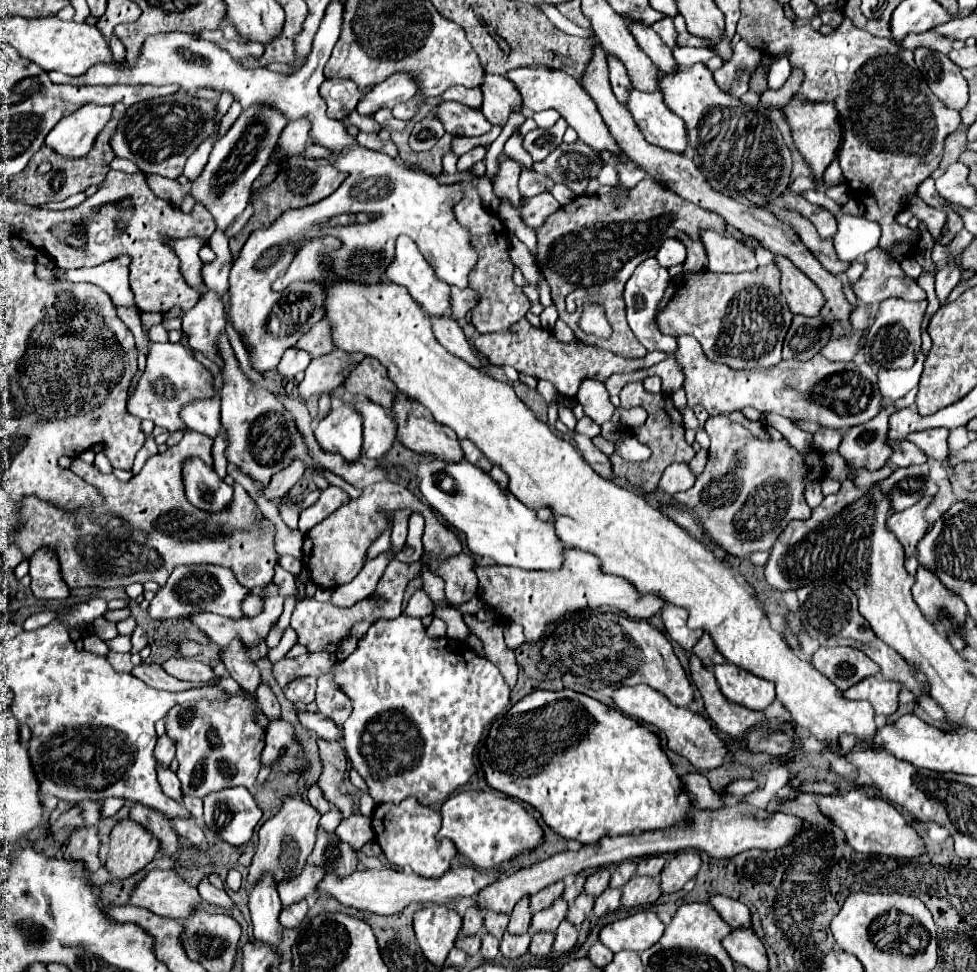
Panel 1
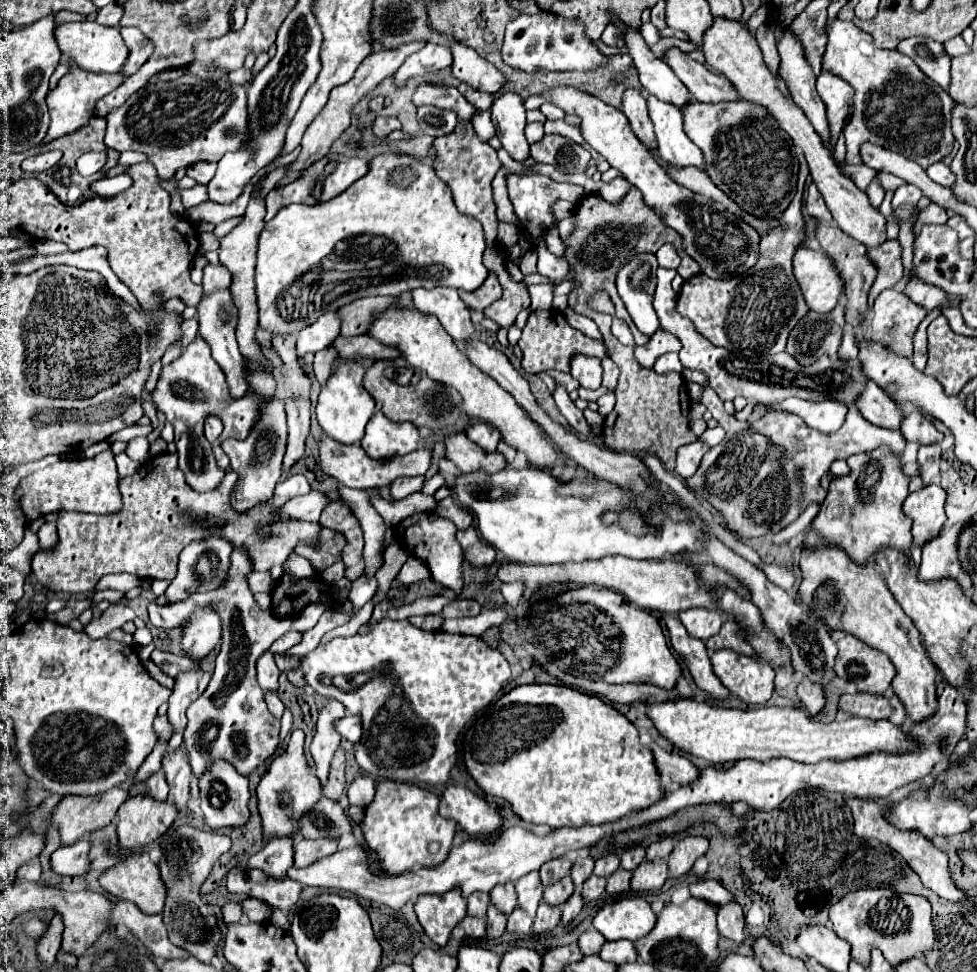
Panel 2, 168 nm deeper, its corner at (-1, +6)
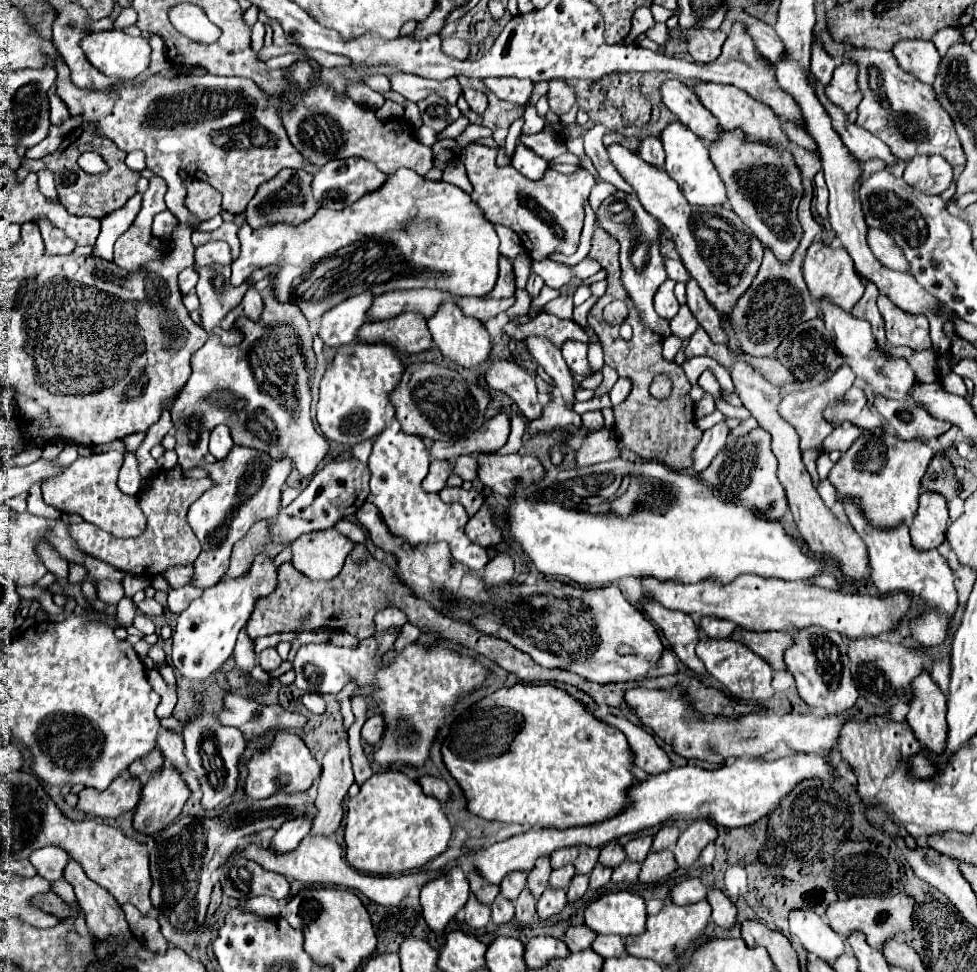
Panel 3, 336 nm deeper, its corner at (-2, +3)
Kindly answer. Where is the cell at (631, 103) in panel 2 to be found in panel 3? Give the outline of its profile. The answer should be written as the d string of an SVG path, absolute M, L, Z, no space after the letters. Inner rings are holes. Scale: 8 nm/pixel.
M645 138L645 140L641 142L639 156L641 156L647 164L653 164L655 168L663 168L665 152L663 152L661 140L657 140L657 138Z

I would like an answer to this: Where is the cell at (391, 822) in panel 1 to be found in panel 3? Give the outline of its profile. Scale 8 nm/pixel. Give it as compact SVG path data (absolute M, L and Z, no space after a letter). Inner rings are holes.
M399 770L375 772L361 786L361 792L347 800L345 858L361 872L397 876L421 868L445 852L449 838L451 824L441 812L439 800L423 794L419 784Z

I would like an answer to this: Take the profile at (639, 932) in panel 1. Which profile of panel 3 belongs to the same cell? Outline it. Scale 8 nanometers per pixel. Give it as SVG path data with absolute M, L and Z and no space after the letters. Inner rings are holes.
M617 890L603 894L585 908L585 924L597 934L637 936L645 930L645 902L641 896Z

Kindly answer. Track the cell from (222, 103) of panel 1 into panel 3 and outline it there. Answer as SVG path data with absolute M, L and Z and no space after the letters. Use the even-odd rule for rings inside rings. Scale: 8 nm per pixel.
M259 20L252 26L251 47L255 52L259 52L263 47L265 28Z

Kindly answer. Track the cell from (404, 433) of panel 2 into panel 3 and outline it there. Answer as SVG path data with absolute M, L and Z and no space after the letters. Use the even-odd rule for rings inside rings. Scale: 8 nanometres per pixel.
M397 420L391 422L389 428L381 432L381 436L373 444L373 452L369 456L371 468L371 492L369 502L375 504L391 532L409 540L409 544L417 546L421 542L447 542L455 562L465 564L471 570L483 570L489 562L487 548L471 542L465 536L465 524L469 520L467 510L455 502L447 504L439 498L439 492L425 492L421 482L429 472L429 452L419 436L409 436L401 430Z

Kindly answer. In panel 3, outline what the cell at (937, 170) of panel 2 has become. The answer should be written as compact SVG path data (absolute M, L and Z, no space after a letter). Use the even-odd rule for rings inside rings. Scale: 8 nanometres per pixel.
M913 156L903 172L903 180L925 194L941 194L953 180L953 168L943 156Z

